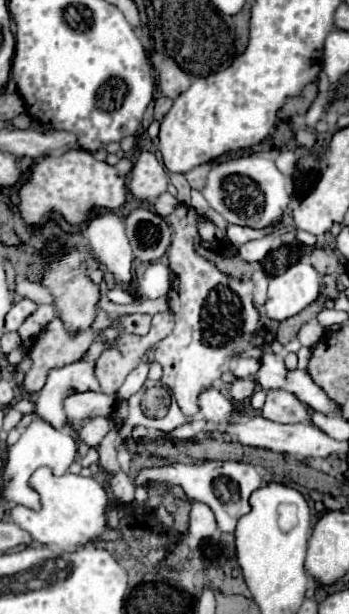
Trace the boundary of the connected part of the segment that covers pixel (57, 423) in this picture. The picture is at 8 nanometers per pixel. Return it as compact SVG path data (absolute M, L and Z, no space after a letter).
M115 323L113 327L109 327L107 331L103 331L103 335L99 335L99 339L95 339L95 343L91 345L89 353L79 361L79 363L71 363L67 367L61 367L61 369L55 369L51 371L51 375L47 377L47 383L43 387L43 391L39 393L39 399L35 401L35 407L33 407L33 415L37 419L43 419L45 423L49 423L53 429L67 429L69 427L69 417L65 413L65 399L73 393L85 393L85 391L99 391L99 383L93 375L93 363L95 363L95 355L99 355L99 351L103 351L103 347L109 347L109 345L115 345L117 343L117 337L119 337L119 325Z

